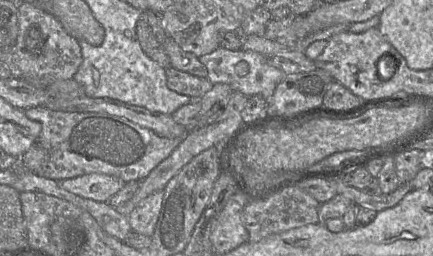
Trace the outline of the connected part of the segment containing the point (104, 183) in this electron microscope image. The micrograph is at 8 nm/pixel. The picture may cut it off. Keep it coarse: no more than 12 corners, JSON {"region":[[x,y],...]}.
{"region":[[101,173],[59,183],[71,193],[100,202],[125,184]]}

